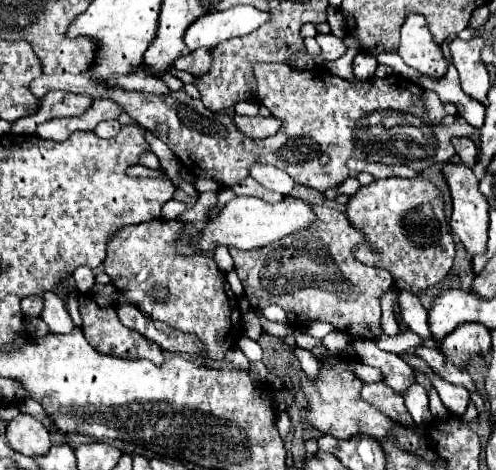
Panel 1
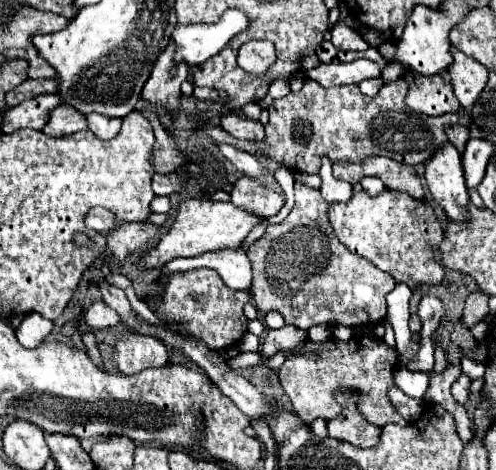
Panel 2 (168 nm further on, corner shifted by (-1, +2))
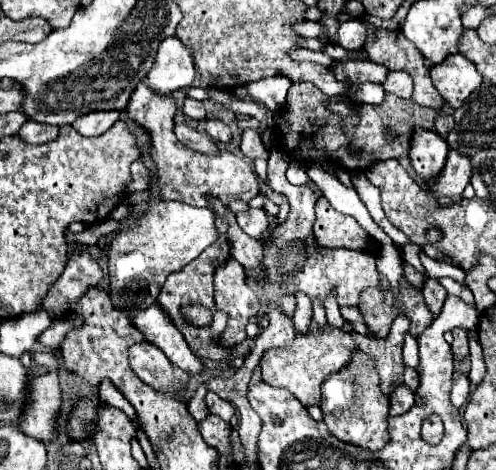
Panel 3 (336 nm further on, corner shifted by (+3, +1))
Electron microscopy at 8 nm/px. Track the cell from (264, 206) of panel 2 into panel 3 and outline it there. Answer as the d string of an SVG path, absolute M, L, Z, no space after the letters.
M250 208L248 212L238 212L236 220L242 232L246 232L252 238L262 238L262 234L268 230L266 212L262 208Z

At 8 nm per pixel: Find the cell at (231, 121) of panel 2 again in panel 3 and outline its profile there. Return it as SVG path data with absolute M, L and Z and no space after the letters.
M206 120L204 128L214 142L218 142L218 144L232 142L232 130L222 120Z

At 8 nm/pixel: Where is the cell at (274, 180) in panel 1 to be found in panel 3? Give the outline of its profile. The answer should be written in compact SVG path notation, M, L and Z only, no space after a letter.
M174 124L174 134L176 134L176 138L178 138L182 144L190 146L192 150L198 150L198 152L210 152L210 154L218 152L218 146L216 146L206 134L194 130L192 126L186 126L186 124Z

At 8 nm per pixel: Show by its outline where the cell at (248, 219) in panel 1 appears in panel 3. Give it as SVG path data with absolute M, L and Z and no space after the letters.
M152 202L148 212L142 214L136 224L128 230L120 230L108 248L108 270L110 270L110 288L108 294L112 298L114 308L122 312L134 312L144 310L152 306L160 294L160 288L164 286L168 274L182 270L188 262L200 256L204 248L214 244L218 238L218 232L214 228L214 214L208 208L196 208L186 206L182 202Z

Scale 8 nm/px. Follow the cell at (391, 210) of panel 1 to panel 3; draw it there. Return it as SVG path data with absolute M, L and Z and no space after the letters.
M324 196L316 202L316 222L312 236L318 248L370 248L370 236L358 226L358 222L352 216L336 212Z

